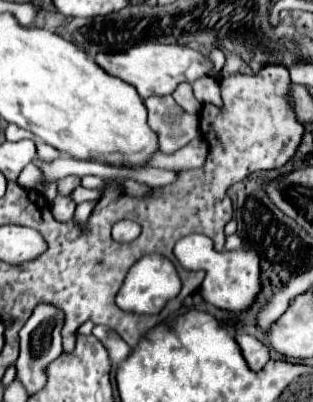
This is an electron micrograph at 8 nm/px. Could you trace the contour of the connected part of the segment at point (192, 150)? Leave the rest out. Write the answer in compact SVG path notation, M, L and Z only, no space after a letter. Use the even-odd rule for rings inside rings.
M192 140L184 148L178 150L178 170L188 168L202 168L208 156L208 144L206 140Z

